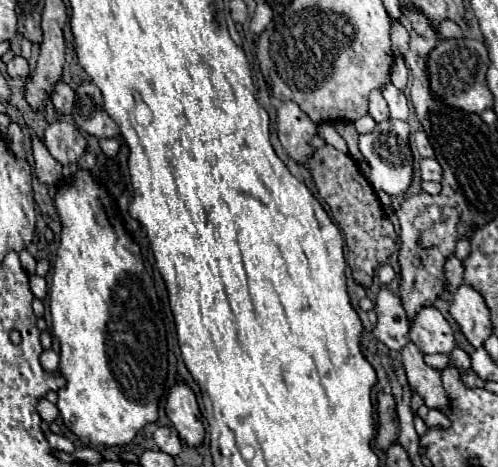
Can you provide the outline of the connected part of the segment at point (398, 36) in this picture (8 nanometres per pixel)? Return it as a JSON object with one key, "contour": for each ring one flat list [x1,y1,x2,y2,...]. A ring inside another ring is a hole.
{"contour":[[391,20,391,48,395,54,405,54,409,48,407,30,397,20]]}

